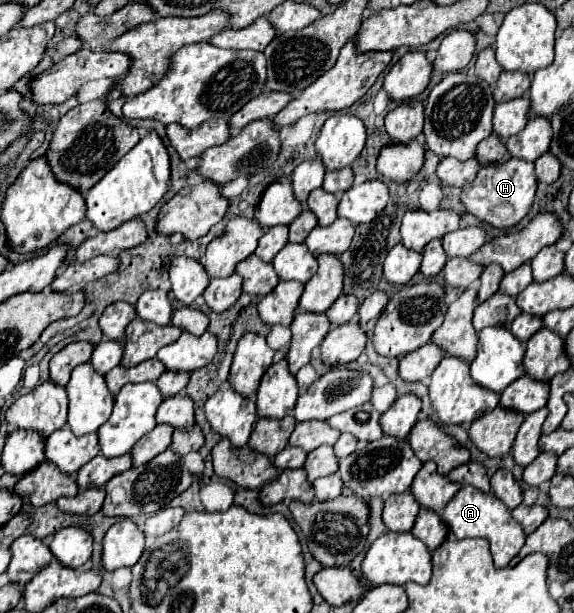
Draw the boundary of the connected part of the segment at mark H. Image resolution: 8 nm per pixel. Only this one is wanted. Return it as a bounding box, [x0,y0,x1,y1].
[462,159,536,229]

